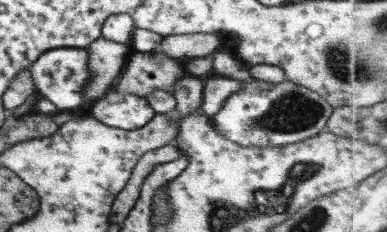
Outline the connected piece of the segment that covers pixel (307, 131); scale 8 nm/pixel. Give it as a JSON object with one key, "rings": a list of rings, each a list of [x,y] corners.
{"rings":[[[252,78],[251,81],[240,82],[242,89],[228,97],[222,104],[222,108],[212,115],[212,122],[218,134],[224,135],[227,139],[245,147],[256,145],[264,148],[297,143],[326,130],[326,123],[329,121],[334,107],[331,107],[327,100],[323,99],[318,93],[287,80],[281,83],[270,83],[269,81],[259,81]]]}

